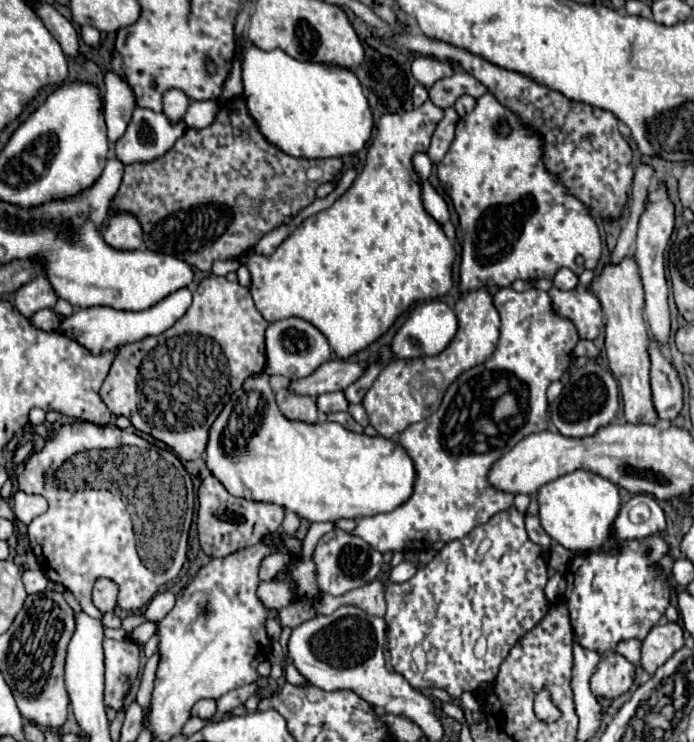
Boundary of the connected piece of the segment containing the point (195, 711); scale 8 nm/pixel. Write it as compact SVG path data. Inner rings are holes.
M198 700L194 706L192 706L192 716L198 716L202 720L208 720L216 714L216 702L214 700Z

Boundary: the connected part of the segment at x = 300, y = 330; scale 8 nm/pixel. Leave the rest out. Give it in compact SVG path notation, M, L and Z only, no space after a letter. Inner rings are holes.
M284 318L278 322L272 322L266 330L266 368L264 372L268 376L280 374L286 378L302 378L308 376L316 366L330 360L330 346L326 338L320 334L318 328L314 328L310 322L302 318Z

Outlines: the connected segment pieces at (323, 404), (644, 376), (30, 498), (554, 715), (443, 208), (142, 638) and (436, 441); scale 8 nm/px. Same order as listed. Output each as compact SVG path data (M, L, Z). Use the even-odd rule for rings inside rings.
M330 392L330 394L322 394L316 398L318 410L322 414L330 414L330 412L342 412L348 410L348 400L344 398L342 392Z
M632 256L622 258L618 264L606 264L602 272L590 282L588 290L598 296L606 314L606 358L610 370L620 386L622 402L626 406L626 420L632 424L656 424L650 390L650 336L644 324L644 290L638 274L638 264Z
M18 490L14 494L14 512L18 516L18 520L22 522L32 522L32 518L40 516L44 510L48 508L48 502L44 496L38 494L26 494L22 490Z
M540 690L534 700L534 712L542 722L556 722L560 718L560 710L552 702L552 694L548 690Z
M422 182L422 204L424 210L438 222L438 224L446 224L450 214L448 214L448 206L444 202L444 198L432 188L430 182Z
M146 620L146 622L144 622L144 624L140 624L136 630L132 630L132 634L130 634L130 636L132 636L132 640L134 640L134 642L142 642L142 644L144 644L144 642L148 642L148 638L156 632L156 628L158 628L158 624L156 624L156 622Z
M510 286L500 288L492 302L500 314L502 326L500 326L500 342L492 354L490 360L486 360L480 366L474 366L466 372L462 372L446 390L442 404L438 412L428 416L422 422L416 422L408 426L402 434L398 444L406 448L410 458L416 466L416 484L414 494L408 502L398 506L392 512L376 514L370 518L360 518L356 522L356 528L352 534L364 538L372 548L380 550L382 554L386 550L392 552L404 552L404 550L426 550L430 546L430 534L432 544L436 542L452 542L458 538L464 538L472 528L478 524L488 522L494 514L504 512L514 506L514 494L494 488L488 482L488 472L496 460L500 460L506 452L510 452L522 438L548 430L548 402L546 402L546 388L550 382L560 380L562 372L572 364L572 352L578 338L578 332L572 322L560 318L550 304L550 296L538 288L528 288L526 292L516 292ZM492 402L488 408L486 404Z

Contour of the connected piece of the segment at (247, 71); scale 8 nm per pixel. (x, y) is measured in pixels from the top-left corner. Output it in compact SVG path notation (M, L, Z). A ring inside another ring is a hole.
M244 46L240 58L248 110L268 142L282 152L298 158L334 158L356 154L370 140L374 118L354 72L298 62L282 50L264 52L256 46Z

